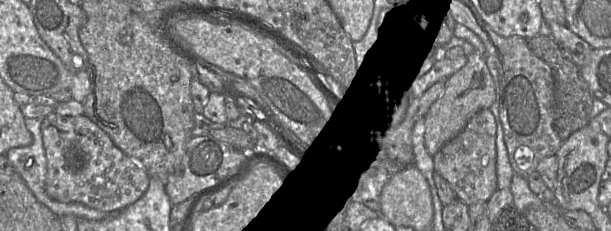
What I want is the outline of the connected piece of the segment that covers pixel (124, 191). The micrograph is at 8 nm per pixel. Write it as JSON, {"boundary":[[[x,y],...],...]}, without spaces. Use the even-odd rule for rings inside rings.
{"boundary":[[[54,112],[41,123],[42,141],[47,159],[45,190],[59,202],[77,202],[103,212],[121,211],[136,202],[147,190],[150,176],[135,160],[123,153],[87,116],[61,116]]]}

